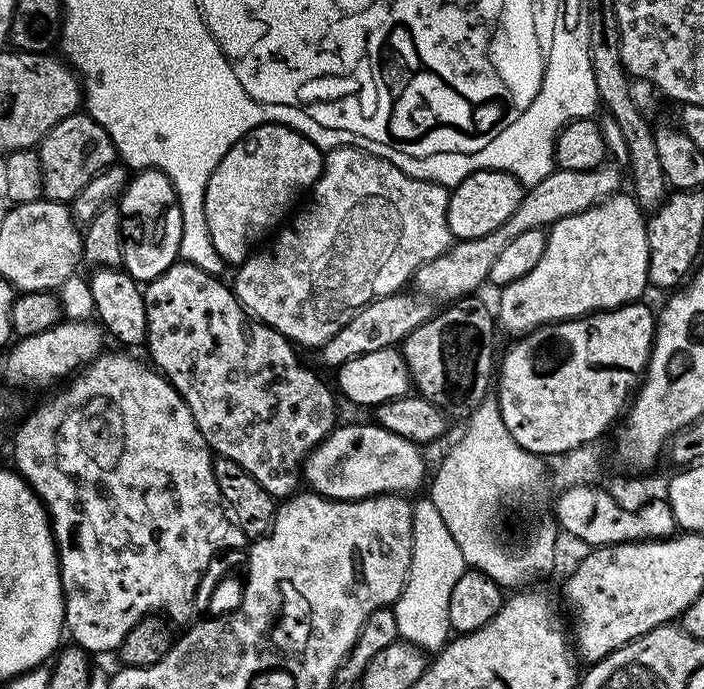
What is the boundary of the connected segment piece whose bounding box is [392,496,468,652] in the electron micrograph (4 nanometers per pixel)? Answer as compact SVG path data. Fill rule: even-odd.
M428 496L419 497L412 507L411 518L411 562L407 574L407 582L404 583L403 592L392 606L398 621L399 637L407 640L426 652L437 652L441 650L449 639L451 628L449 626L450 593L454 585L468 570L462 551L458 548L450 530L441 518L438 508Z

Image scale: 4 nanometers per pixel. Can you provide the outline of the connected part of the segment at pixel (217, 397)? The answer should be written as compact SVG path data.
M183 262L172 264L158 278L147 281L143 289L148 323L146 349L152 355L151 363L186 402L213 453L238 462L262 490L283 502L297 495L304 461L337 427L337 397L331 387L328 389L306 365L300 364L292 341L269 324L250 318L235 291L226 284L210 272Z

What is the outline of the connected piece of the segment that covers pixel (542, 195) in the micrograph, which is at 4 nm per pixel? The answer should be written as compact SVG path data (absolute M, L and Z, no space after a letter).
M601 166L594 170L566 170L560 168L554 170L546 178L542 178L542 182L538 182L534 187L525 191L522 202L518 202L518 210L514 210L514 214L510 214L510 218L506 218L506 222L502 222L502 226L498 226L498 230L490 230L490 234L486 234L477 240L456 240L452 247L448 248L438 258L434 258L430 262L426 262L421 268L416 269L416 273L411 278L411 283L416 284L415 291L425 298L431 298L433 301L448 300L444 302L455 302L461 298L467 297L480 283L488 280L490 269L494 267L494 261L502 255L502 249L510 243L513 238L518 238L518 234L523 234L526 230L536 230L538 228L547 229L549 226L556 224L562 218L570 218L570 214L578 214L587 208L593 208L596 204L607 200L609 196L615 196L621 191L620 188L620 172L616 168L608 168L609 166Z

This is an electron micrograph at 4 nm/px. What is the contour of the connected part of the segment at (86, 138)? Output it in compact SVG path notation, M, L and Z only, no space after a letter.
M77 114L58 122L50 134L46 134L38 145L41 162L41 186L43 199L71 202L76 195L102 170L117 163L116 147L110 134L93 116Z

